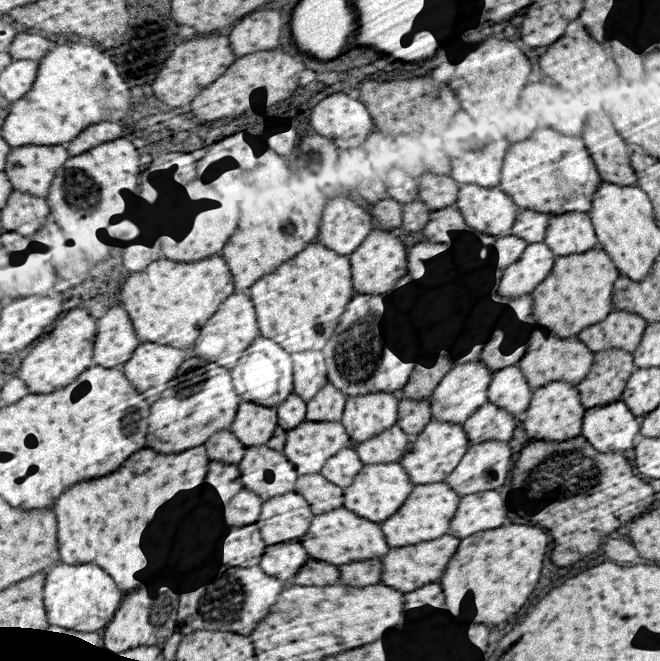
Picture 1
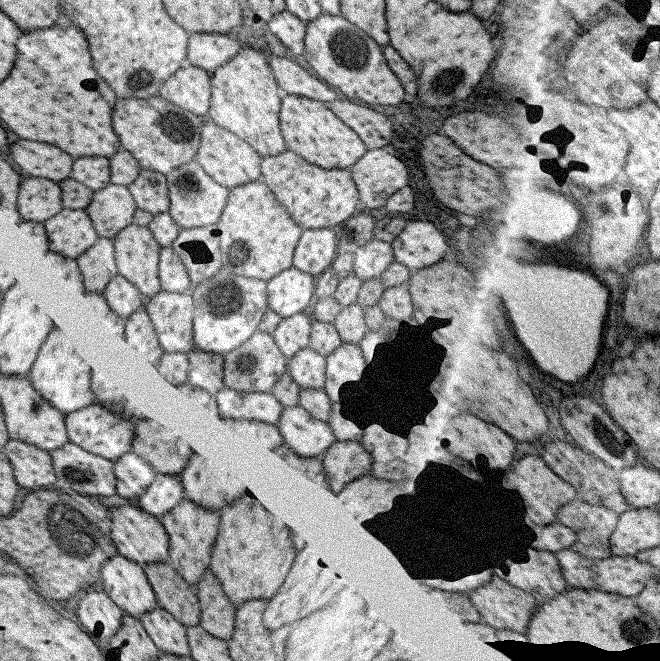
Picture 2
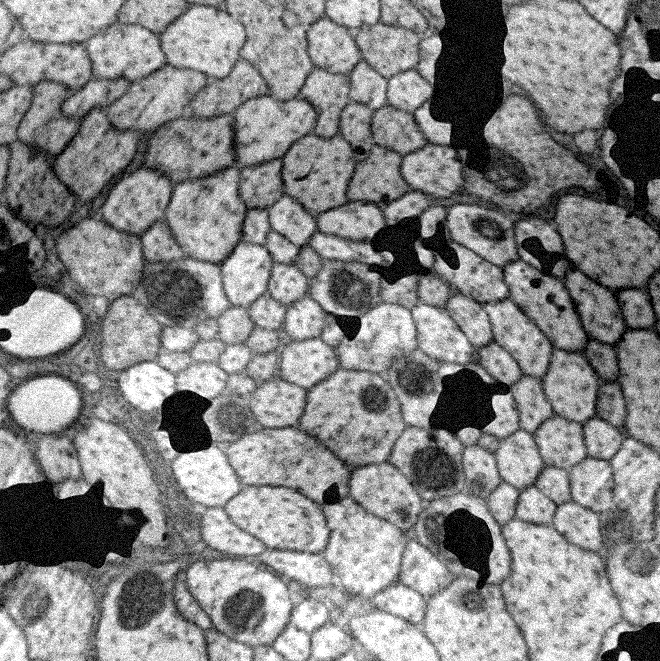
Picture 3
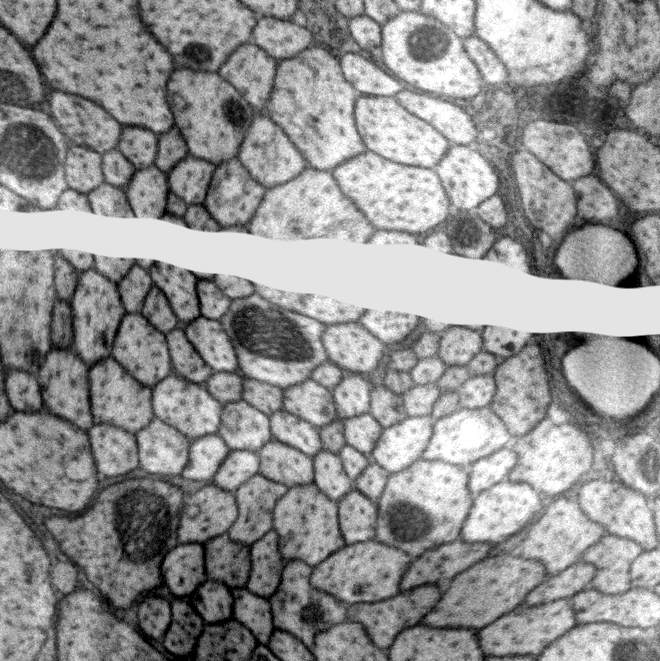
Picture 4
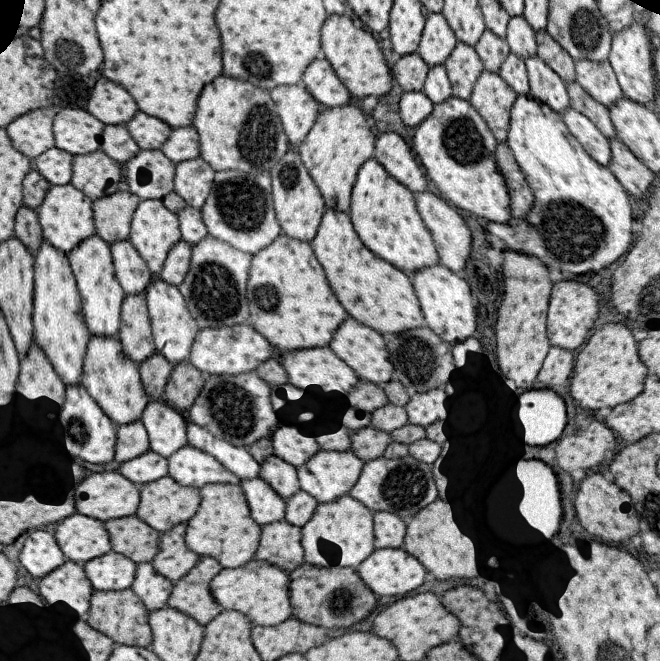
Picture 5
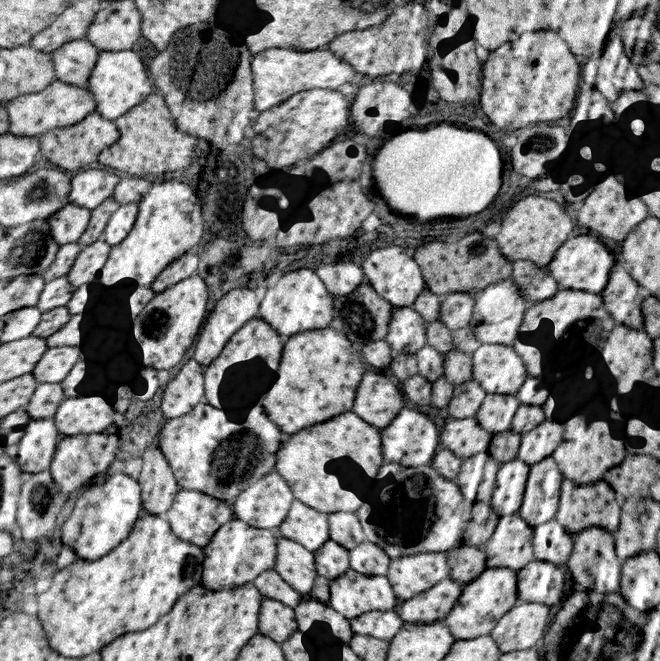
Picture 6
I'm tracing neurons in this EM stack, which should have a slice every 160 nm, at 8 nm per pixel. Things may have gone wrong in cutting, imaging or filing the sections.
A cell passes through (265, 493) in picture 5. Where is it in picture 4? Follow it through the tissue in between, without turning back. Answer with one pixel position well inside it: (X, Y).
(328, 473)

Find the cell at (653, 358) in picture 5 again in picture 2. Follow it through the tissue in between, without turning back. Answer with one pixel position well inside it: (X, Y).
(610, 63)

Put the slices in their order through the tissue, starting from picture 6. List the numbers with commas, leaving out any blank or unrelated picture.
6, 4, 1, 2, 3, 5

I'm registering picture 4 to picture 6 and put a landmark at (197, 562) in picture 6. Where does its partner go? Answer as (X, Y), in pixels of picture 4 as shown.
(200, 63)

